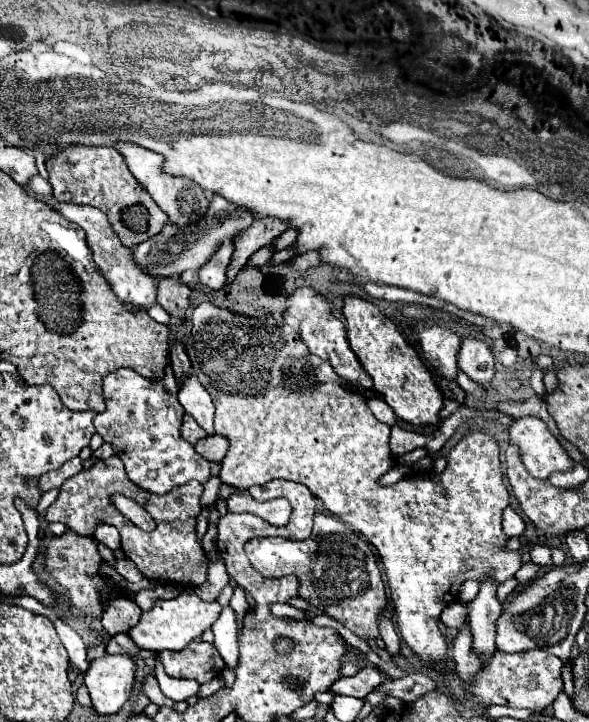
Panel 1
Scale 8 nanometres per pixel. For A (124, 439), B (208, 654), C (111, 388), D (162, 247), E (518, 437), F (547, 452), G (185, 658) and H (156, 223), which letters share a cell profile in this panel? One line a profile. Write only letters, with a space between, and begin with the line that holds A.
A C
B G
D
E F
H

